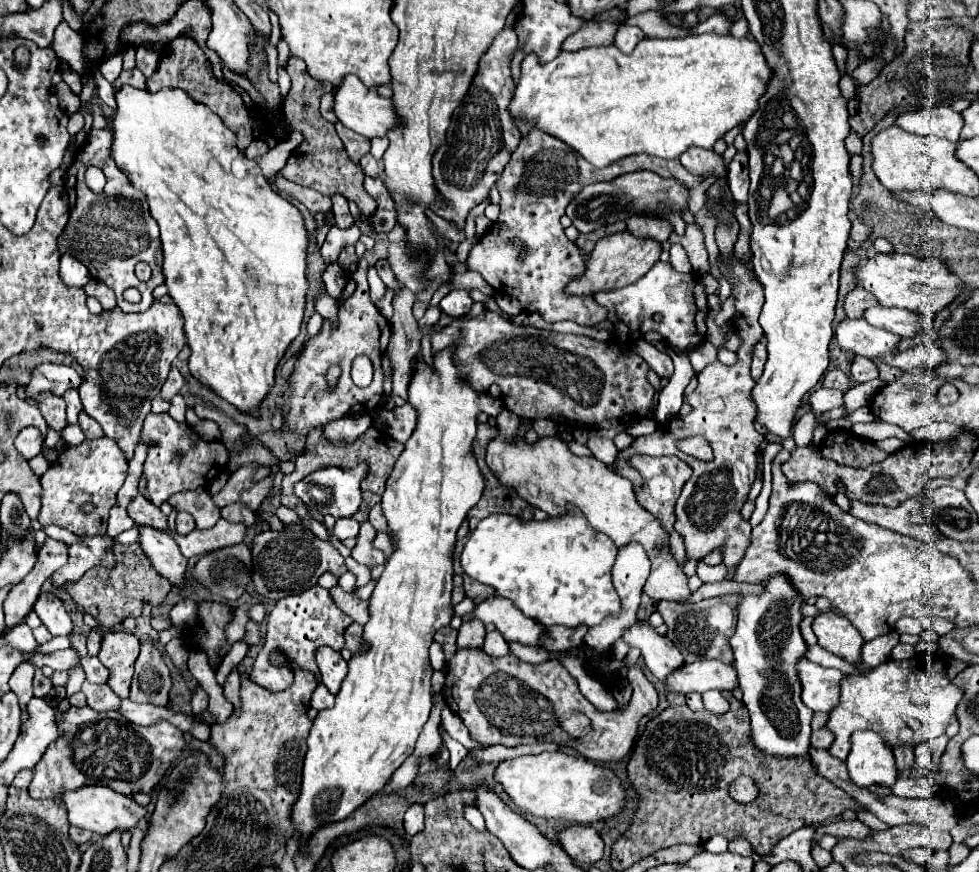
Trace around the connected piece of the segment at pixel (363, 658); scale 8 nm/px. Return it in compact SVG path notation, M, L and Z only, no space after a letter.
M446 346L444 350L438 350L438 354L432 354L432 366L428 366L424 362L424 358L418 358L414 362L414 374L410 378L410 388L408 388L408 404L414 406L416 414L418 414L418 422L416 422L416 430L414 434L410 436L410 440L404 444L404 452L400 454L400 458L396 460L394 464L394 470L390 474L390 478L386 480L386 490L382 494L382 514L388 522L388 530L392 534L392 540L396 542L396 550L392 552L392 556L388 558L386 562L386 568L380 576L380 580L376 582L376 588L372 592L372 598L370 598L370 620L366 622L364 626L364 634L362 634L362 646L364 650L360 650L358 654L352 656L352 660L348 662L350 666L350 672L348 676L344 678L342 682L342 688L336 696L336 704L328 710L320 710L316 720L314 720L314 726L310 730L310 736L308 736L308 752L306 752L306 758L304 758L304 770L302 770L302 790L300 790L300 796L298 796L298 802L294 804L294 814L292 814L292 822L294 826L298 826L302 830L302 842L300 846L306 844L306 840L310 838L310 834L318 828L318 826L324 826L324 824L330 824L330 822L338 822L338 820L344 820L348 818L360 804L364 804L374 792L380 792L388 780L392 778L392 774L398 770L398 766L414 752L414 746L416 746L416 740L430 716L430 710L432 710L432 666L430 666L430 658L428 658L428 648L434 640L434 634L448 626L454 618L454 608L452 608L452 576L454 576L454 546L456 546L456 532L460 528L460 524L464 522L468 510L480 500L482 496L482 490L484 490L484 480L480 476L480 470L476 466L476 458L474 458L474 450L472 450L472 442L476 438L476 426L478 426L478 414L486 413L490 417L496 417L503 410L503 402L500 400L494 400L489 397L486 393L479 393L460 376L456 364L454 364L454 354L456 354L456 346Z

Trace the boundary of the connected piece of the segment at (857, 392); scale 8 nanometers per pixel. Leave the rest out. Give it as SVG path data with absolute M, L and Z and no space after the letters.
M876 378L876 380L854 386L852 392L846 392L846 414L844 414L844 418L848 418L852 412L856 412L862 406L868 406L870 398L874 398L874 394L878 390L882 390L882 386L886 386L886 384L890 384L890 382Z

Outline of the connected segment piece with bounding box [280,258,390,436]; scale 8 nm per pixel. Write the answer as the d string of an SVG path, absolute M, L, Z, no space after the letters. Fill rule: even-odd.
M366 258L358 260L358 268L350 274L350 278L356 282L356 292L340 302L338 306L338 326L332 328L330 320L324 320L320 332L304 344L302 352L296 356L294 370L288 378L290 396L288 396L288 408L280 408L282 414L282 432L308 436L312 428L324 426L330 420L344 418L348 414L370 414L376 408L382 406L384 390L382 390L382 368L380 360L386 352L386 344L390 338L390 322L378 312L378 308L372 304L368 294L368 280L366 280L368 262ZM366 354L372 360L374 366L374 380L368 388L358 388L350 378L350 368L356 356ZM330 366L340 366L342 374L336 382L336 386L330 386L326 380L326 370Z

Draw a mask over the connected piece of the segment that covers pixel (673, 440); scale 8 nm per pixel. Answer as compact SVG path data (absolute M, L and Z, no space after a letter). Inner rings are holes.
M736 256L732 258L730 268L726 268L724 260L720 260L720 270L730 282L736 280L736 286L734 286L736 314L734 314L732 322L734 322L736 332L744 338L744 344L736 352L740 358L738 364L726 366L716 362L716 364L706 366L698 374L698 388L694 390L694 394L690 394L686 398L686 402L690 402L694 406L694 410L688 416L682 416L682 418L676 416L674 420L658 426L658 430L648 436L634 438L634 442L628 448L618 452L618 456L612 464L612 470L616 474L628 478L634 484L634 488L640 490L642 476L634 466L630 466L630 458L634 454L656 456L656 454L668 452L670 456L688 460L694 474L692 474L690 482L686 482L686 486L682 488L682 494L676 502L674 530L684 538L686 554L692 560L702 560L708 552L712 552L718 546L726 546L726 550L732 550L732 546L736 546L736 540L740 540L740 544L744 544L744 552L750 546L752 528L748 522L742 520L740 508L744 506L750 486L756 480L756 448L764 440L764 436L758 434L754 428L754 422L752 422L754 420L754 402L750 402L750 392L756 384L750 376L750 352L752 352L752 346L764 334L758 324L758 316L760 316L760 310L764 304L764 292L762 292L760 282L754 276L750 276L746 266L742 262L738 262ZM688 436L708 438L710 448L714 452L714 460L702 462L702 460L678 450L676 444Z

